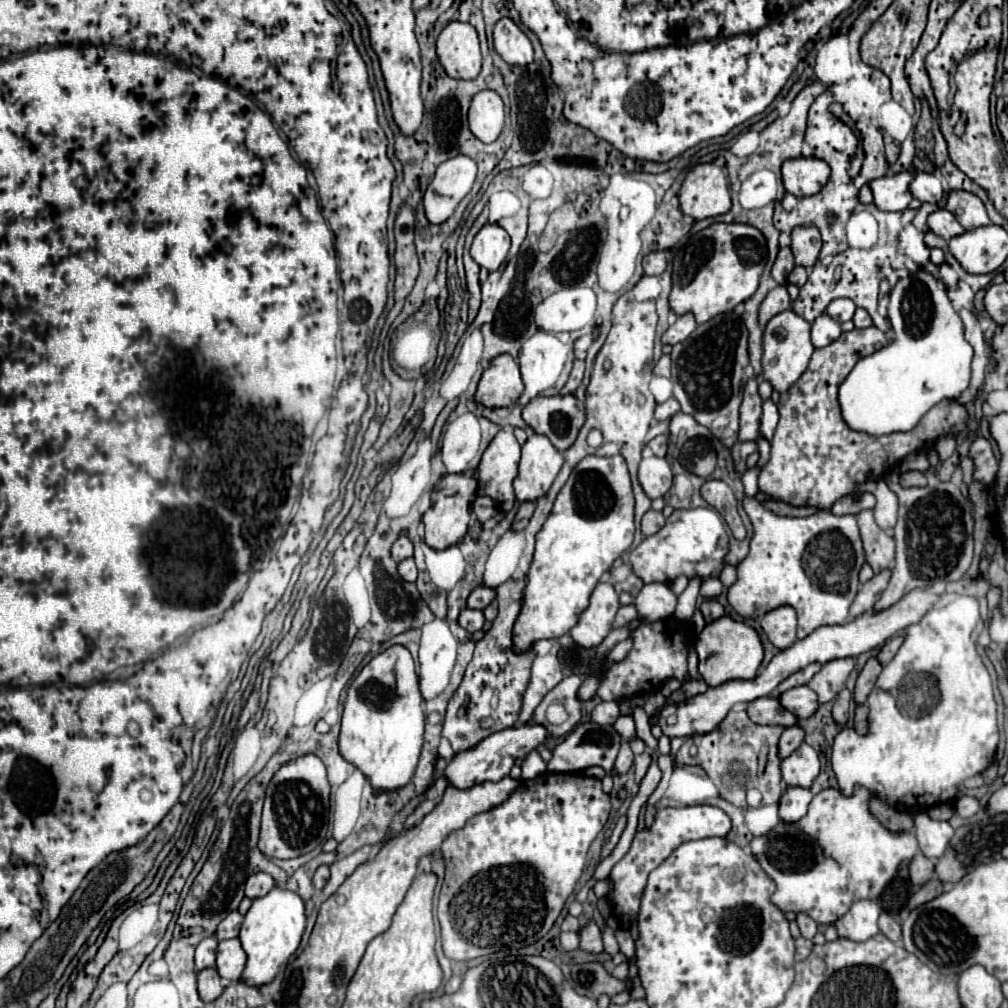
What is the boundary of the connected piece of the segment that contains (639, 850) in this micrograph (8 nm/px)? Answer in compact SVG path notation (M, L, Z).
M692 805L680 809L660 809L656 813L656 821L650 829L642 829L634 837L634 847L614 865L610 879L614 881L612 903L616 903L616 913L622 917L622 925L628 927L632 919L636 919L640 909L640 897L646 887L646 879L652 869L656 869L678 845L692 839L706 839L706 837L726 837L730 831L730 817L712 805Z

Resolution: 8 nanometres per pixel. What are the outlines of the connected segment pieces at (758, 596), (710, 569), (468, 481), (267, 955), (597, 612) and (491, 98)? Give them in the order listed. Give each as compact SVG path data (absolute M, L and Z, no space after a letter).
M754 497L744 499L754 537L750 553L738 563L738 581L728 589L728 603L744 619L760 619L766 611L790 605L798 613L798 639L822 625L848 621L850 603L858 589L858 563L864 559L854 515L836 517L818 511L808 517L782 517L766 509Z
M698 507L698 509L676 509L656 535L646 537L636 549L630 551L630 561L634 573L644 583L650 581L672 583L678 575L686 575L688 579L718 577L726 567L724 563L726 553L728 553L728 533L718 513L710 507Z
M444 475L442 481L432 491L432 507L424 513L424 541L432 549L446 549L462 541L468 531L470 521L470 503L476 497L476 479L472 475Z
M274 887L268 895L254 899L238 935L242 949L246 953L242 981L250 981L250 985L266 985L266 981L274 981L280 967L298 949L304 927L306 927L304 901L294 891Z
M598 583L590 597L588 609L580 615L580 621L570 629L572 639L586 649L598 647L610 633L618 607L620 601L612 583Z
M480 91L474 95L468 111L468 123L474 137L482 143L498 139L504 127L504 103L496 91Z

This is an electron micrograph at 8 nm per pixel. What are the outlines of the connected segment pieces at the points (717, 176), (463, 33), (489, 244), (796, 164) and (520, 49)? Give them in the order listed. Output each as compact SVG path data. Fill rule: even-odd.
M714 162L698 164L686 175L678 199L682 213L696 221L716 217L732 207L726 175Z
M452 21L438 35L438 59L452 79L474 79L480 73L482 55L476 29L470 23Z
M484 225L474 237L470 255L480 267L496 271L506 259L508 249L510 249L508 233L500 225Z
M798 157L788 159L782 165L782 181L788 193L798 199L816 195L828 181L830 167L826 161L816 157Z
M500 19L496 23L494 49L508 65L528 65L534 57L530 39L512 19Z

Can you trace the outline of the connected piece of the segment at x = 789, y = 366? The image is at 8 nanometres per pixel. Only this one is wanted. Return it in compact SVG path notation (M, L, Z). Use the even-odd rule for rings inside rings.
M790 309L782 311L782 313L774 315L764 329L764 337L762 337L762 375L772 385L774 391L784 393L806 371L812 353L814 353L814 345L810 341L810 323L804 321L802 317L798 317L796 313L792 313Z

